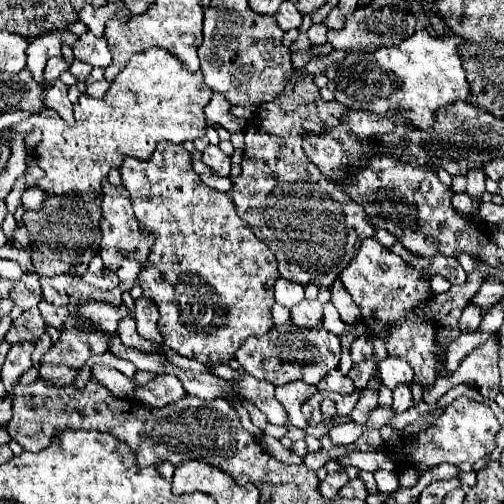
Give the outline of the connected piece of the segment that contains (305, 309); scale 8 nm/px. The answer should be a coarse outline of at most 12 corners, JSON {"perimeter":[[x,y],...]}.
{"perimeter":[[302,299],[292,307],[298,327],[314,327],[322,321],[322,303]]}

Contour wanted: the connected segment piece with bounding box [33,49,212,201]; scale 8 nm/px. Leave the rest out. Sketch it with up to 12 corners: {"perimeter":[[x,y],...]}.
{"perimeter":[[166,49],[136,53],[78,125],[44,109],[48,197],[94,201],[124,157],[194,141],[212,91]]}

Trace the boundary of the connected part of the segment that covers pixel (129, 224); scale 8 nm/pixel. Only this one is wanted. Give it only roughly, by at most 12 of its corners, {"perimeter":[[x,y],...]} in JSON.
{"perimeter":[[102,183],[100,255],[118,269],[144,263],[154,243],[140,231],[124,187]]}

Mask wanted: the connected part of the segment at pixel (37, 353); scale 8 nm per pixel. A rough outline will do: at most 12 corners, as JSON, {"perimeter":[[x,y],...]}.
{"perimeter":[[45,332],[37,339],[32,359],[40,361],[42,353],[52,345]]}

